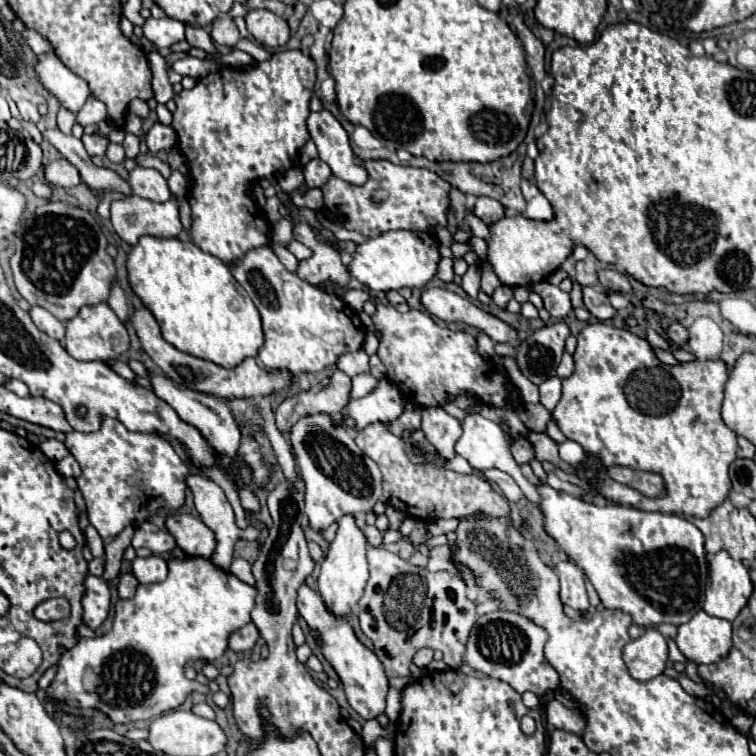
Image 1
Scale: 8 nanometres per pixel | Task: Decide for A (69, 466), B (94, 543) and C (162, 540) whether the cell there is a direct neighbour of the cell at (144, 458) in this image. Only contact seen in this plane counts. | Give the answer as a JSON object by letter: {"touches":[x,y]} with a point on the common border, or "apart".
{"A":{"touches":[78,464]},"B":{"touches":[97,532]},"C":{"touches":[141,523]}}

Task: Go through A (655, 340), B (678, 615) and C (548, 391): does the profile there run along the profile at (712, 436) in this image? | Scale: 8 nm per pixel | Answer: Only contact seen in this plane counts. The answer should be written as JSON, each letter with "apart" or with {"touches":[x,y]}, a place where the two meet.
{"A":{"touches":[649,343]},"B":{"touches":[647,510]},"C":{"touches":[560,396]}}

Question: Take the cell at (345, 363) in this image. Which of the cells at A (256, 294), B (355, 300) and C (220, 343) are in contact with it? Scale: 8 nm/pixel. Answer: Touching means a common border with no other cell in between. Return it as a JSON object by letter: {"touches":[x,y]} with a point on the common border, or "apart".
{"A":{"touches":[343,353]},"B":"apart","C":"apart"}

